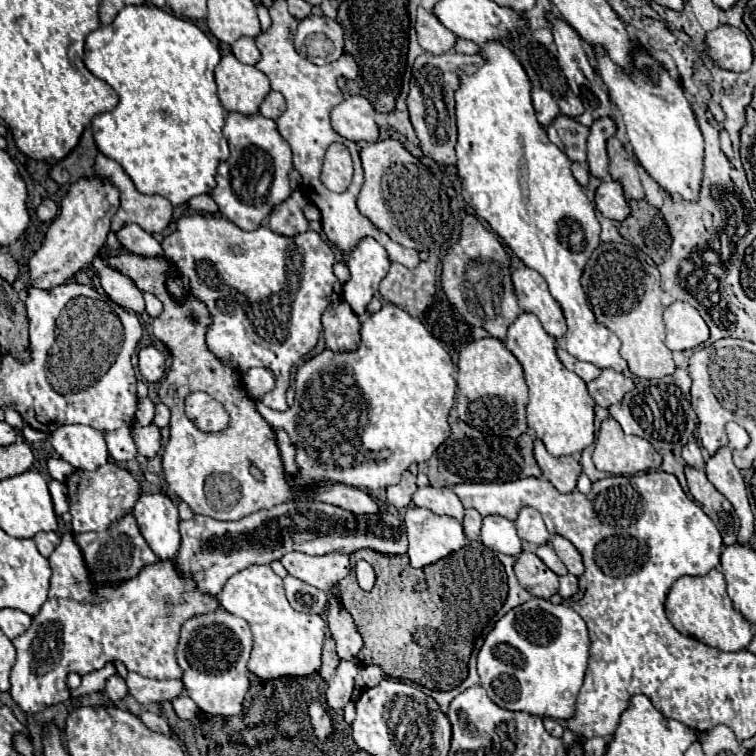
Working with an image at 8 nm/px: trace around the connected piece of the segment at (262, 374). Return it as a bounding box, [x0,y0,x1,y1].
[242,369,274,399]

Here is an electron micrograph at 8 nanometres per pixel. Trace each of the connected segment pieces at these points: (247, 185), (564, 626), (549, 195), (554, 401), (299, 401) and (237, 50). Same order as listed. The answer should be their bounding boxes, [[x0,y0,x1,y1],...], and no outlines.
[[210,113,292,231],[478,597,588,719],[456,41,626,373],[506,313,594,457],[256,303,456,491],[232,37,260,65]]

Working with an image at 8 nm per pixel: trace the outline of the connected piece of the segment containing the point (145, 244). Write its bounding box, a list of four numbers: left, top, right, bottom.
[116,223,162,257]

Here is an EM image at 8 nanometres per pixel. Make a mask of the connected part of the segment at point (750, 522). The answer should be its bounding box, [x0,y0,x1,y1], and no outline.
[704,445,754,543]

